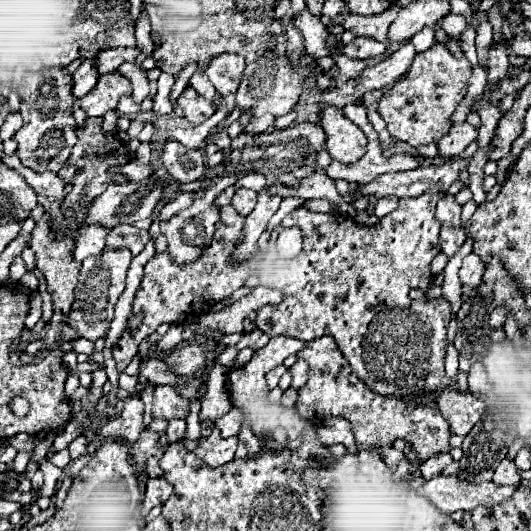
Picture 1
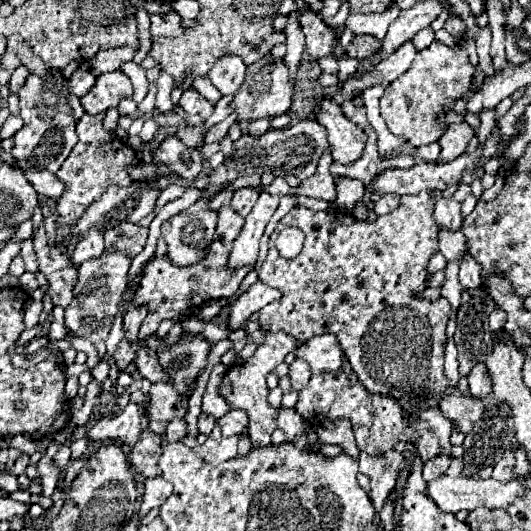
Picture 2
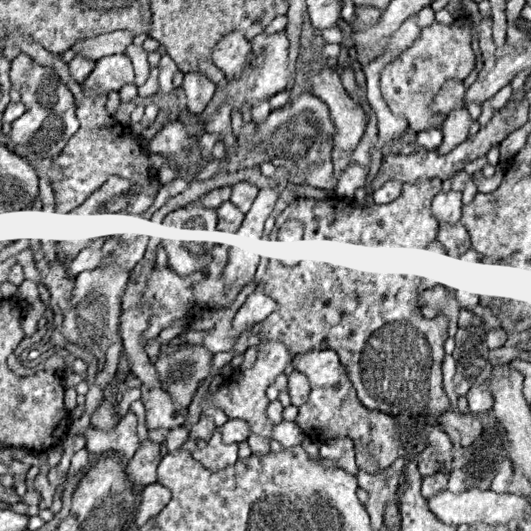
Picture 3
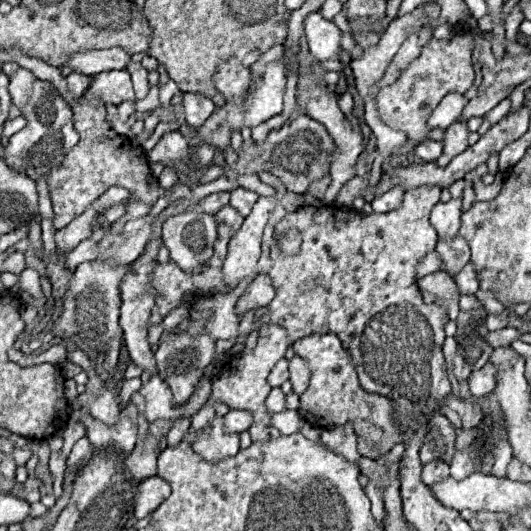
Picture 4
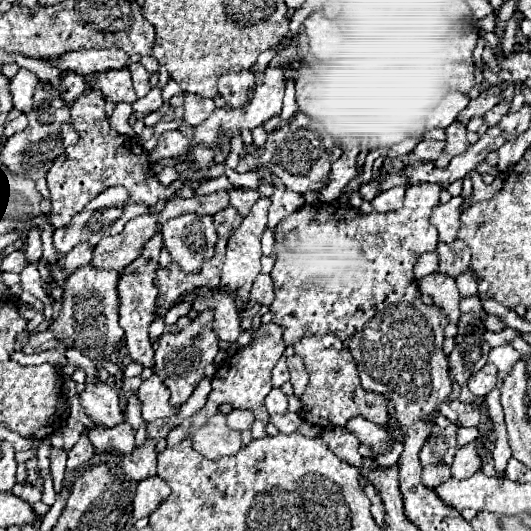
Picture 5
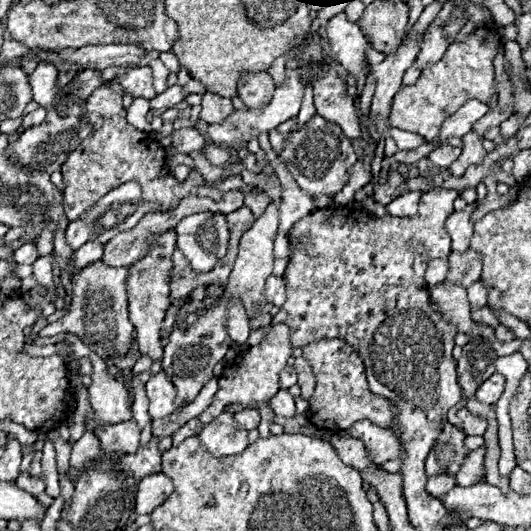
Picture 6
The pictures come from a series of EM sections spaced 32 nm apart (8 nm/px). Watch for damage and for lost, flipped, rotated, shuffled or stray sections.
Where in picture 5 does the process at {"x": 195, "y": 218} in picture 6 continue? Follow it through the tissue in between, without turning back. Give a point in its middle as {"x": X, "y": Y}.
{"x": 190, "y": 239}

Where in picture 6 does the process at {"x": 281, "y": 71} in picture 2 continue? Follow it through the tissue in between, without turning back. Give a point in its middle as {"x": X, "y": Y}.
{"x": 246, "y": 124}

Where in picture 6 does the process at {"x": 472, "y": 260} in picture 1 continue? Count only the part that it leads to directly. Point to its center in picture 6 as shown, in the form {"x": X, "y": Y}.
{"x": 478, "y": 296}

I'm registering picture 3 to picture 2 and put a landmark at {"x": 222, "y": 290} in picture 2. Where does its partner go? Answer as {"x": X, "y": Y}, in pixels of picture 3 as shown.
{"x": 221, "y": 301}

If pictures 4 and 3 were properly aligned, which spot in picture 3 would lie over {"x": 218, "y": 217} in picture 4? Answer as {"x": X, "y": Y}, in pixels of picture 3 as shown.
{"x": 218, "y": 214}

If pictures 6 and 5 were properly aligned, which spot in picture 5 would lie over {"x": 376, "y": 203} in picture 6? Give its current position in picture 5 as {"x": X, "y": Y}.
{"x": 362, "y": 198}

